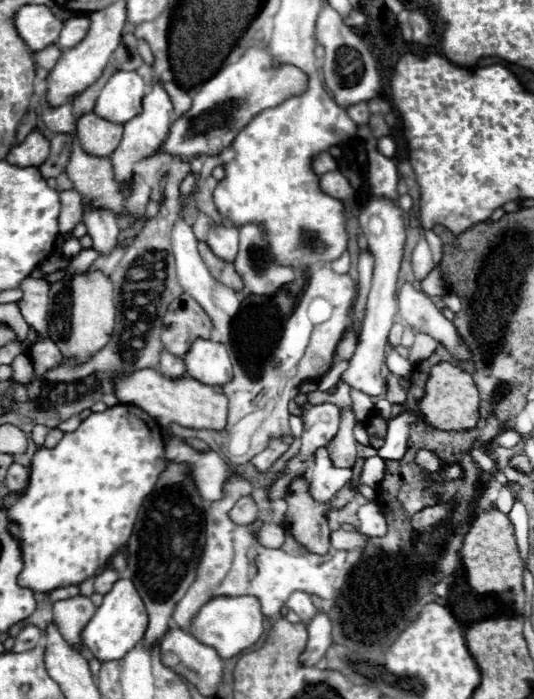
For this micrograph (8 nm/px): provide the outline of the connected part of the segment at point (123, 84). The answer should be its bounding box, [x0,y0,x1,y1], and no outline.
[93,71,145,125]

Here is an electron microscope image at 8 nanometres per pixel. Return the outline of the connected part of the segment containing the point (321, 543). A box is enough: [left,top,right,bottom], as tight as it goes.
[287,475,355,555]

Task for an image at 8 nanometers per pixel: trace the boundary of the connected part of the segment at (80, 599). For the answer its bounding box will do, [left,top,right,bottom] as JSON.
[53,595,97,649]

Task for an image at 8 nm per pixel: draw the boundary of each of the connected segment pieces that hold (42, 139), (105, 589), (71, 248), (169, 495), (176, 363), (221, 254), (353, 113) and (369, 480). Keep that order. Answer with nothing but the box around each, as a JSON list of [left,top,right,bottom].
[[7,129,49,167],[95,569,121,595],[63,237,81,261],[127,463,207,643],[159,351,187,379],[207,225,239,263],[347,103,369,125],[359,457,385,487]]

